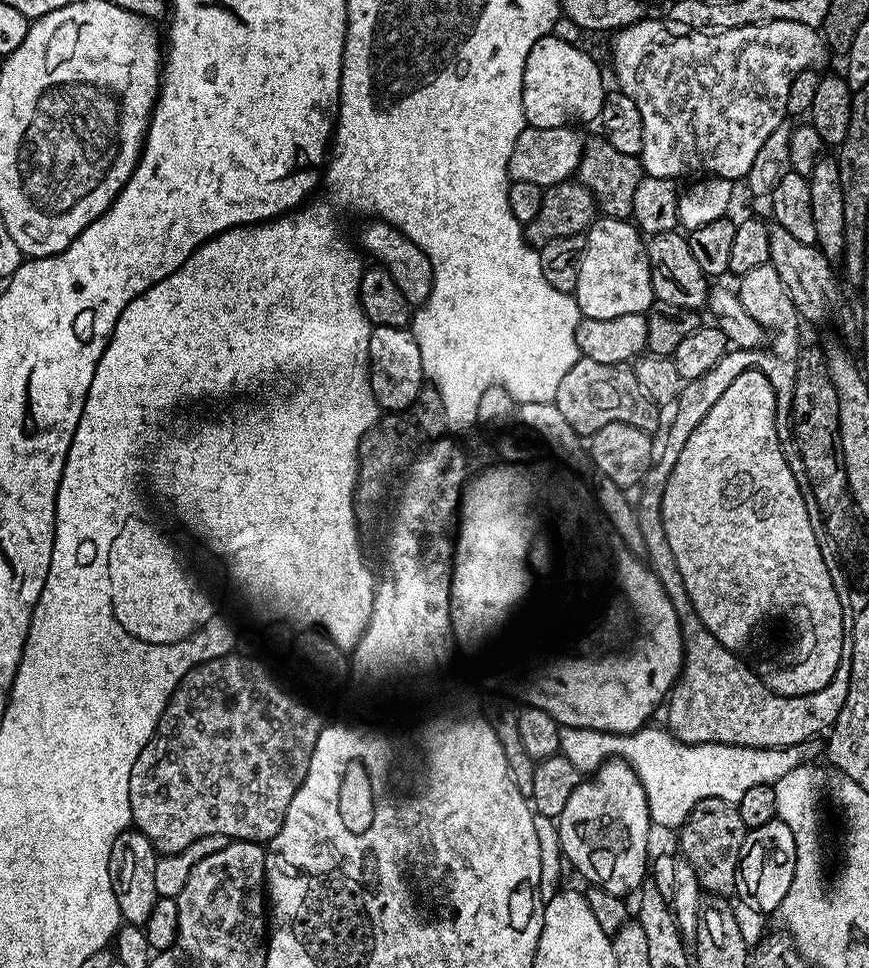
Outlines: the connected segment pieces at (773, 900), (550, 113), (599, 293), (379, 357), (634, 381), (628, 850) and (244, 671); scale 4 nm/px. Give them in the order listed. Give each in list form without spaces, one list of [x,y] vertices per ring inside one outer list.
[[[777,818],[766,822],[766,826],[751,829],[745,835],[740,851],[735,895],[740,896],[741,902],[752,912],[775,913],[782,898],[786,898],[786,890],[790,890],[790,882],[794,882],[795,865],[794,834],[790,834],[790,826],[786,826],[786,822]]]
[[[554,35],[543,36],[530,50],[526,58],[526,70],[522,74],[522,110],[524,122],[530,128],[566,128],[581,126],[599,121],[604,105],[606,87],[604,76],[596,65],[596,60],[588,52],[583,52],[581,45],[571,44]]]
[[[604,216],[592,221],[586,235],[586,254],[574,293],[581,317],[622,318],[622,314],[647,313],[654,303],[652,263],[648,261],[648,246],[640,229],[631,219]]]
[[[377,324],[370,334],[368,347],[368,377],[374,398],[385,413],[400,412],[410,407],[425,387],[424,363],[418,342],[407,327]]]
[[[583,358],[574,362],[574,366],[570,366],[570,371],[562,377],[554,402],[558,406],[558,410],[562,410],[566,422],[570,422],[570,426],[574,426],[574,430],[584,438],[591,438],[595,432],[602,430],[602,426],[606,426],[610,422],[626,422],[630,426],[638,426],[642,430],[646,430],[649,434],[655,433],[655,428],[660,424],[661,409],[642,390],[635,371],[623,364],[603,364]]]
[[[607,760],[581,782],[558,817],[558,827],[565,861],[571,867],[573,864],[589,880],[589,885],[627,897],[649,875],[648,835],[654,832],[654,825],[648,813],[646,790],[625,760]]]
[[[312,630],[305,640],[297,639],[285,664],[263,664],[260,660],[243,660],[237,654],[219,656],[213,660],[202,662],[182,678],[182,682],[174,690],[168,700],[162,718],[157,722],[150,742],[138,754],[138,762],[134,762],[134,770],[130,774],[130,810],[135,831],[141,832],[156,847],[157,853],[181,852],[198,838],[207,836],[225,836],[229,842],[233,840],[251,840],[253,844],[263,845],[276,837],[282,822],[286,818],[286,810],[290,806],[290,798],[302,786],[306,778],[306,770],[310,766],[310,758],[314,754],[314,746],[318,742],[318,734],[324,729],[326,717],[324,707],[328,699],[336,692],[340,684],[340,675],[345,675],[346,660],[337,644],[319,630]]]

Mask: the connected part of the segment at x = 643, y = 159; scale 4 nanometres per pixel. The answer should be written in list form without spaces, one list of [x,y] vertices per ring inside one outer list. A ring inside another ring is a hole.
[[[650,19],[627,25],[611,37],[612,68],[620,83],[617,84],[619,91],[634,98],[638,114],[642,114],[644,133],[639,157],[644,175],[676,180],[691,172],[700,172],[696,174],[743,181],[750,166],[754,166],[754,158],[758,158],[758,150],[762,150],[762,142],[785,123],[790,82],[800,72],[823,62],[826,53],[823,35],[802,22],[768,20],[765,24],[692,30],[684,34],[688,36],[675,36],[667,23]]]

